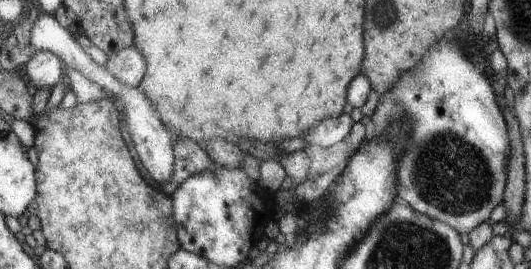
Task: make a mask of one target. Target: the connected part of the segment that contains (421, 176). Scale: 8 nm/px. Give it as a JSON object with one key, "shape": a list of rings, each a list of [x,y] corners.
{"shape":[[[442,39],[442,41],[438,41],[438,43],[436,43],[434,49],[430,51],[430,57],[424,61],[424,67],[422,67],[420,71],[414,71],[414,75],[408,75],[408,73],[404,71],[404,75],[402,75],[400,81],[390,89],[390,93],[388,93],[388,95],[384,93],[384,101],[382,101],[380,105],[376,105],[376,111],[374,111],[374,115],[372,115],[372,125],[374,125],[374,129],[368,133],[368,137],[370,137],[370,141],[380,139],[380,137],[390,129],[392,121],[396,121],[402,113],[406,113],[406,115],[410,117],[410,129],[412,129],[410,137],[412,137],[412,139],[408,141],[406,151],[404,151],[402,157],[400,157],[400,169],[398,169],[398,185],[400,185],[400,187],[398,187],[396,199],[402,201],[402,203],[406,203],[406,205],[410,205],[414,211],[418,211],[418,213],[422,213],[422,215],[428,215],[428,217],[432,217],[432,219],[436,219],[436,221],[442,221],[442,223],[454,227],[458,233],[470,233],[476,225],[486,223],[488,213],[502,201],[502,187],[504,187],[504,179],[506,179],[506,163],[508,163],[508,155],[510,155],[510,153],[508,153],[506,125],[504,125],[504,119],[502,119],[502,109],[496,105],[494,93],[492,93],[490,85],[486,83],[486,79],[478,73],[478,69],[466,59],[466,55],[462,55],[462,51],[460,51],[452,41]]]}

